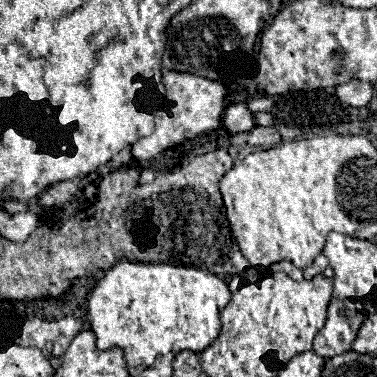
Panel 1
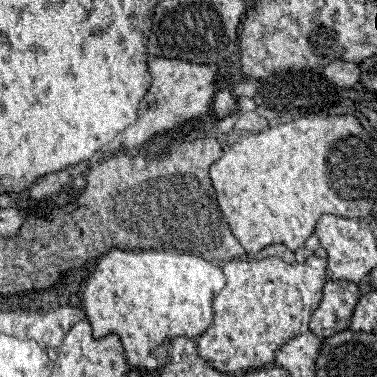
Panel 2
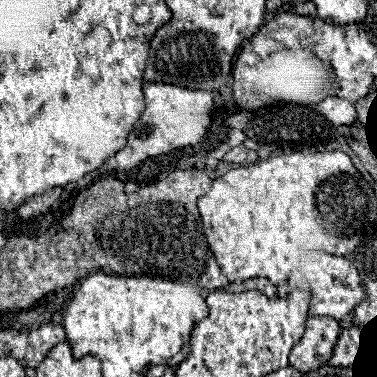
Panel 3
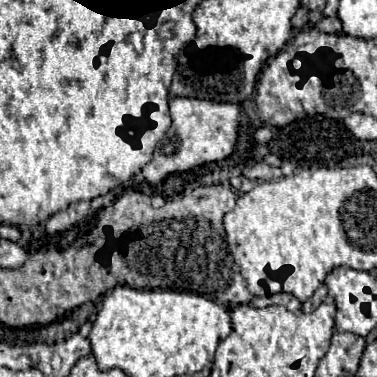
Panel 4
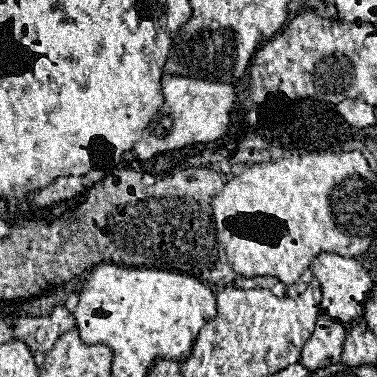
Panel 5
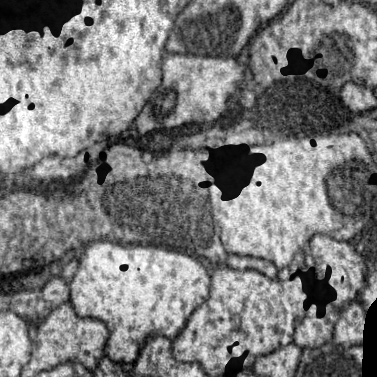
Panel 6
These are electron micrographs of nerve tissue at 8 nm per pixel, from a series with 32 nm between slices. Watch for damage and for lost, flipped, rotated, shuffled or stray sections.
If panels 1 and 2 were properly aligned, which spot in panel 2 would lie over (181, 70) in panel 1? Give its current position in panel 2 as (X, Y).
(166, 57)

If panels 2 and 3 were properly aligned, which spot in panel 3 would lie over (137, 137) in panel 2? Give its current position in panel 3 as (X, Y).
(127, 162)

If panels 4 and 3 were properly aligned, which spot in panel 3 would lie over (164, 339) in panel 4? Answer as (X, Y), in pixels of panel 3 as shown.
(139, 323)

